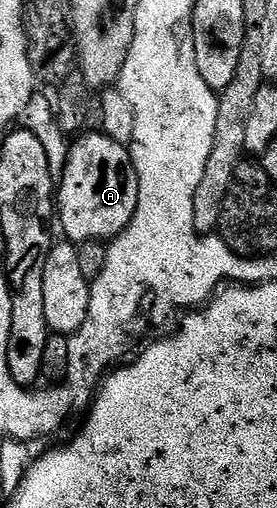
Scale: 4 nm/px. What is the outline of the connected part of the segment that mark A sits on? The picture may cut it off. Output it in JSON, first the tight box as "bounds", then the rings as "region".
{"bounds":[57,131,139,243],"region":[[[102,131],[89,132],[84,132],[68,151],[63,180],[57,185],[57,221],[63,224],[62,236],[72,243],[107,243],[124,233],[133,219],[139,180],[128,146],[114,142]]]}

